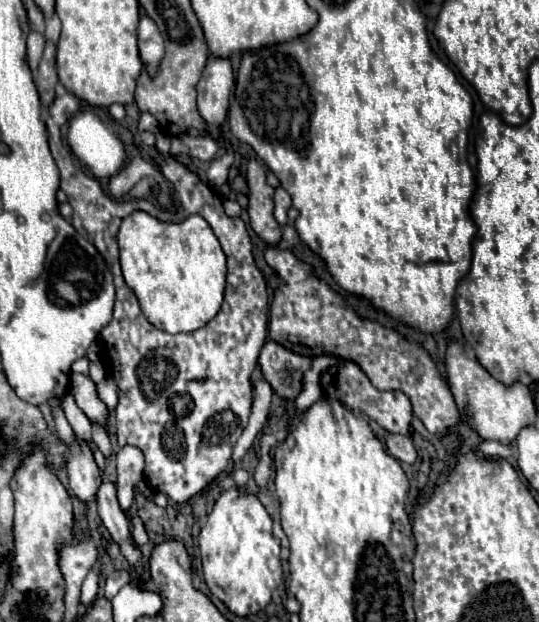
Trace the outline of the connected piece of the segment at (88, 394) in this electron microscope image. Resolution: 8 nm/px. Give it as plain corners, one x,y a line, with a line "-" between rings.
71,374
71,394
75,396
77,406
91,420
91,424
99,424
107,428
109,410
107,406
103,406
103,400
97,394
97,384
93,382
91,376

